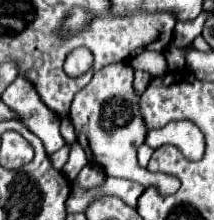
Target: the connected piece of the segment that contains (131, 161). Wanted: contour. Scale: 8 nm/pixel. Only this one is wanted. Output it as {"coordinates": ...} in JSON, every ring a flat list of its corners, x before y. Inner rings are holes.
{"coordinates":[[118,62,103,67,93,75,89,85,81,89,71,105,71,121,79,145,85,149,89,163,97,163,107,177,121,177,137,181,145,187,155,185,163,195,171,195,179,189,175,177,163,173,149,173,137,163,137,147,145,141,147,127,139,111,139,95,133,89,134,70,129,62]]}

